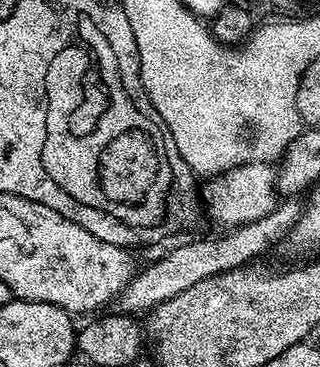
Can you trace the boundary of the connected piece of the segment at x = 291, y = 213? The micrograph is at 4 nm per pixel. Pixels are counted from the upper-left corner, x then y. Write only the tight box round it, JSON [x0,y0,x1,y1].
[115,197,303,316]

